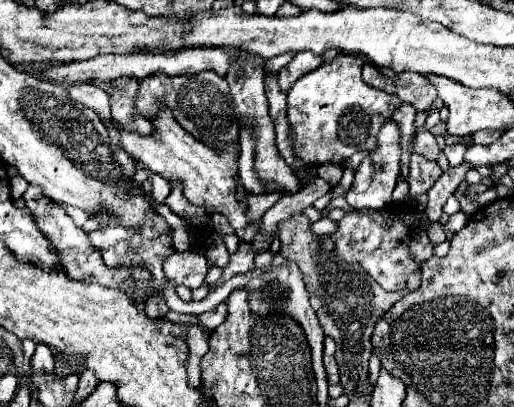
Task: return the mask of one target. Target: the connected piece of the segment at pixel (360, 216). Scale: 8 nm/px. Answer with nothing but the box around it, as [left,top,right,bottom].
[332,210,420,290]

